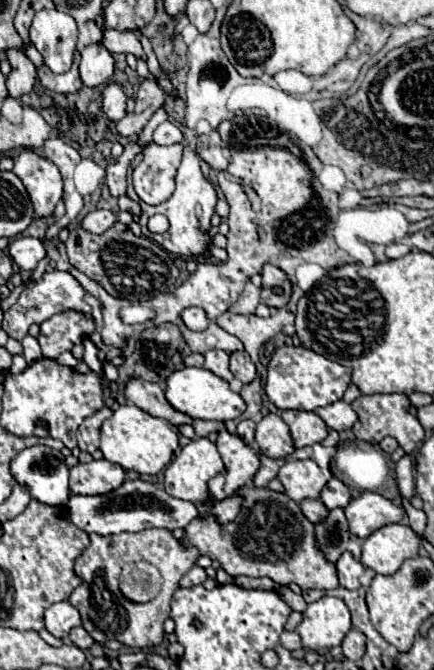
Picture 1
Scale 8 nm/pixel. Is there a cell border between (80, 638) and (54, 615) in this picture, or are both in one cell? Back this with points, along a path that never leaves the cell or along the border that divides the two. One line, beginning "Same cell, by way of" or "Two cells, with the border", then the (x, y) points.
Two cells, with the border (68, 643), (70, 631), (74, 627), (81, 626)

